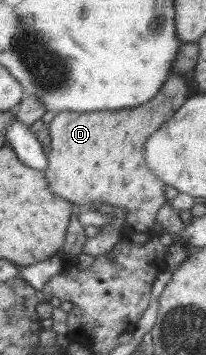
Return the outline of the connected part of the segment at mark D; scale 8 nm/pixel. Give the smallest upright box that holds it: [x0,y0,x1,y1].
[43,71,187,235]

